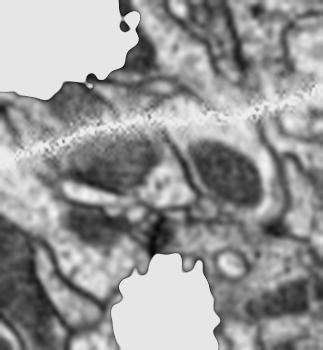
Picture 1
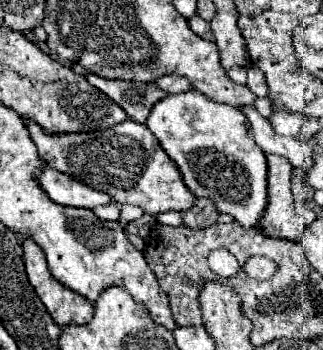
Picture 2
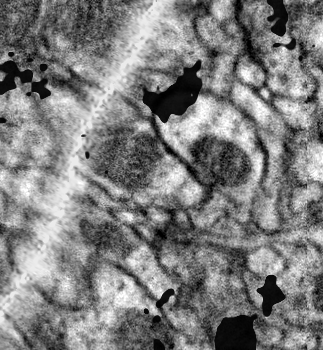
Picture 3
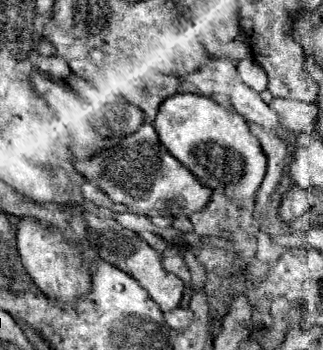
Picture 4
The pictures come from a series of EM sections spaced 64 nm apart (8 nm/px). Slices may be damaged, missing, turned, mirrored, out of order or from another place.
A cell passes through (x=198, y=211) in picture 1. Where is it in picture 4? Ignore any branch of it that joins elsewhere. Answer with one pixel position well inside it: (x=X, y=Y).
(x=224, y=213)

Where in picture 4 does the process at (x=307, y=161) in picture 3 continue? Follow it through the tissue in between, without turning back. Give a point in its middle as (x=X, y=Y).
(x=313, y=167)

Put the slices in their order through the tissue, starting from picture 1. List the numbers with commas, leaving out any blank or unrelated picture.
1, 2, 3, 4

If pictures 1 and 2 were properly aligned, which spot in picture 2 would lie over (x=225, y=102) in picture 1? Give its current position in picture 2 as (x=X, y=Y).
(x=232, y=96)

